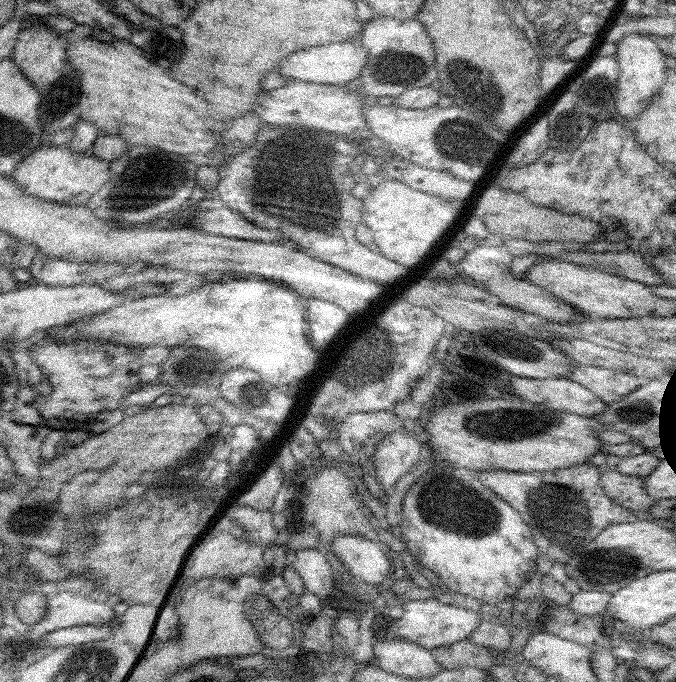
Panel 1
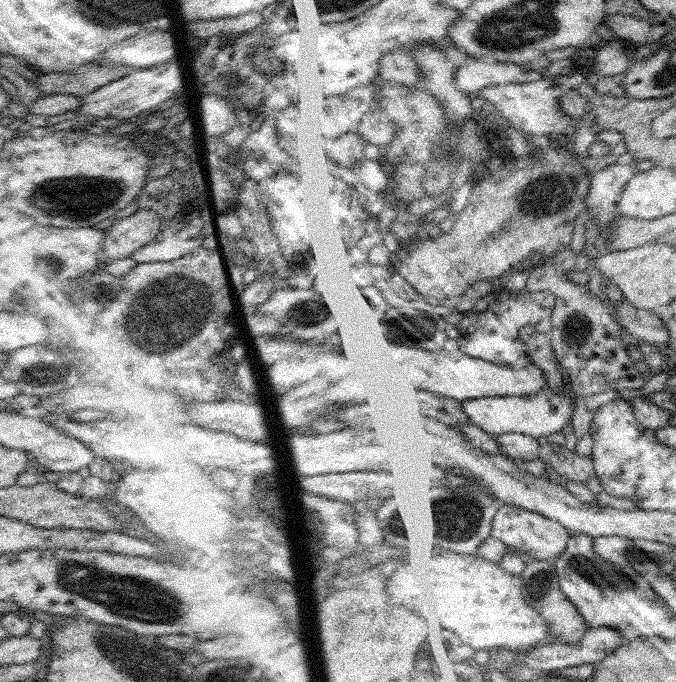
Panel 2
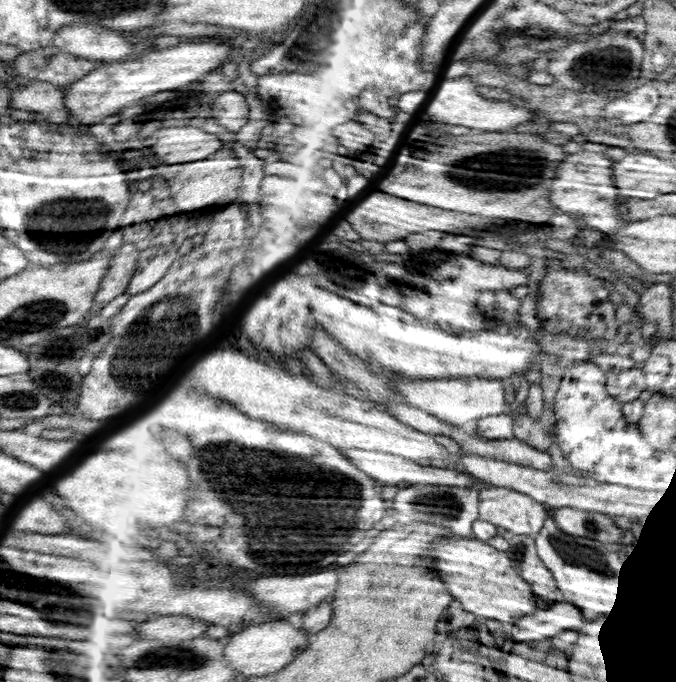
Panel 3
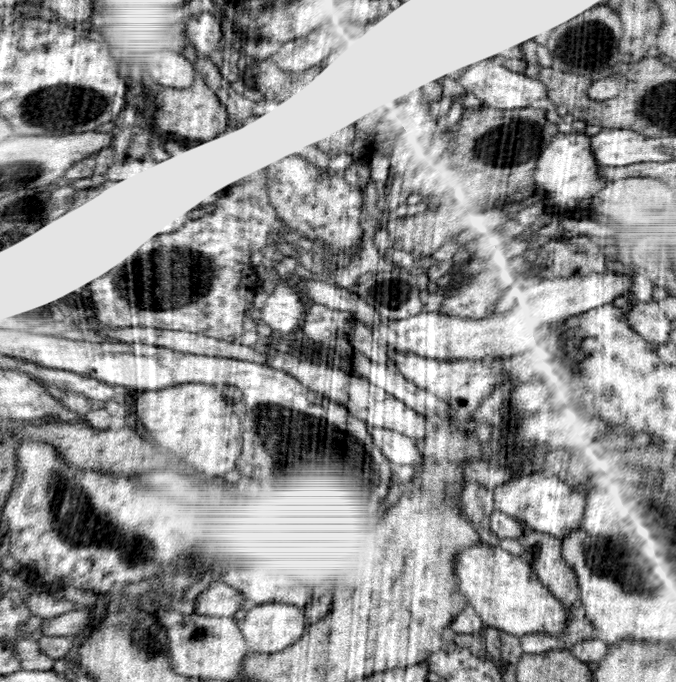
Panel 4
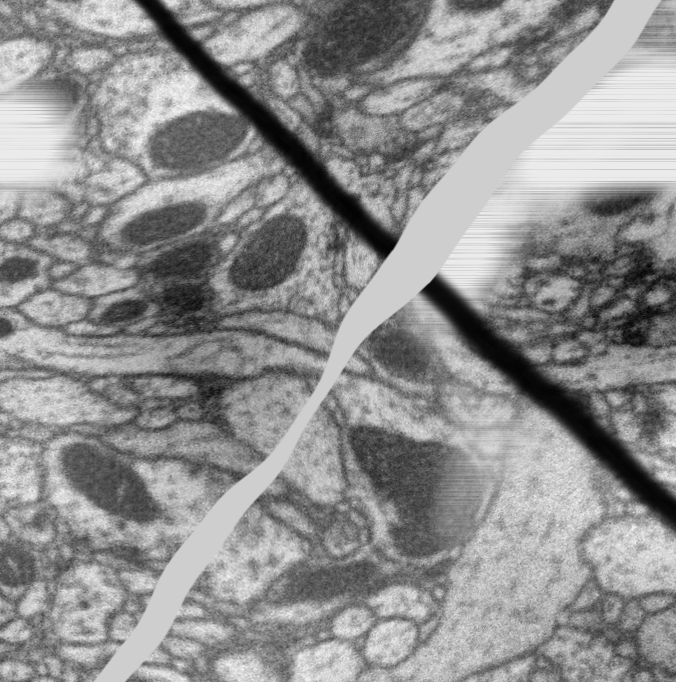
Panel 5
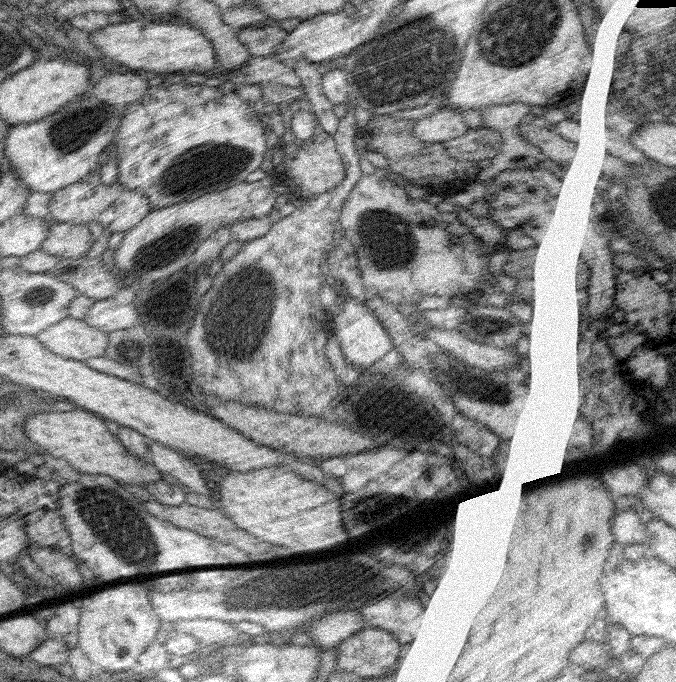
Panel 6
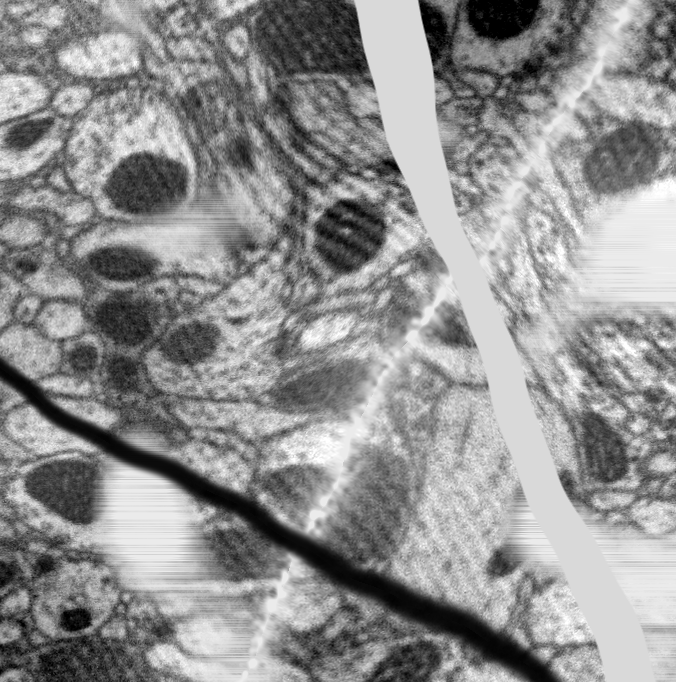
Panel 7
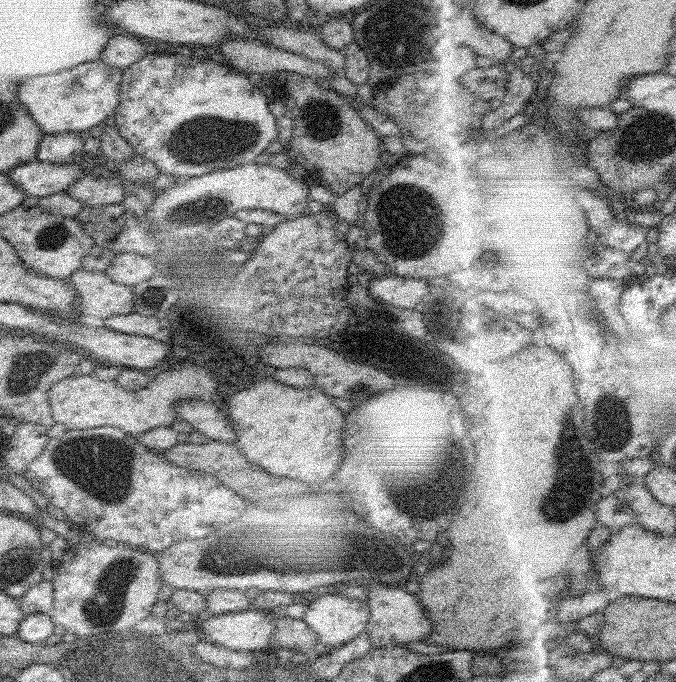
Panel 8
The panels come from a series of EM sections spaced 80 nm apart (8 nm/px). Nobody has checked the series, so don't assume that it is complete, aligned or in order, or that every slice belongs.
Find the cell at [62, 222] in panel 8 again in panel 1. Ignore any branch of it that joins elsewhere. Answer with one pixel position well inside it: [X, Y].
[643, 415]

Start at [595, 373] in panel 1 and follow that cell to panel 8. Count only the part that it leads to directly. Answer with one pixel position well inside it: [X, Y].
[97, 297]

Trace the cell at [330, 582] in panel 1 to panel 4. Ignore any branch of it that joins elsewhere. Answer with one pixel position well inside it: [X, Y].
[203, 31]

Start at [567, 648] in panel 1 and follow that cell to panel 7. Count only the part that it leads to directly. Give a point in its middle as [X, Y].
[110, 54]

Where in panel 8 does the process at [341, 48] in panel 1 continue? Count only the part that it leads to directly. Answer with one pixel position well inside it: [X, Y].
[337, 621]

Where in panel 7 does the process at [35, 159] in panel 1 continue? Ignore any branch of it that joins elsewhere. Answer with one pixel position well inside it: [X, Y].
[659, 517]

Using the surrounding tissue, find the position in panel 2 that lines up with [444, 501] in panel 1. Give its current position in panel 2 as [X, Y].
[81, 200]

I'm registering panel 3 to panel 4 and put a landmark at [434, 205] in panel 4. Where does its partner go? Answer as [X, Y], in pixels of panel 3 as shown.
[387, 196]

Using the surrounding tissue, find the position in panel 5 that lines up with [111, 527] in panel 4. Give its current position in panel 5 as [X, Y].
[184, 514]

